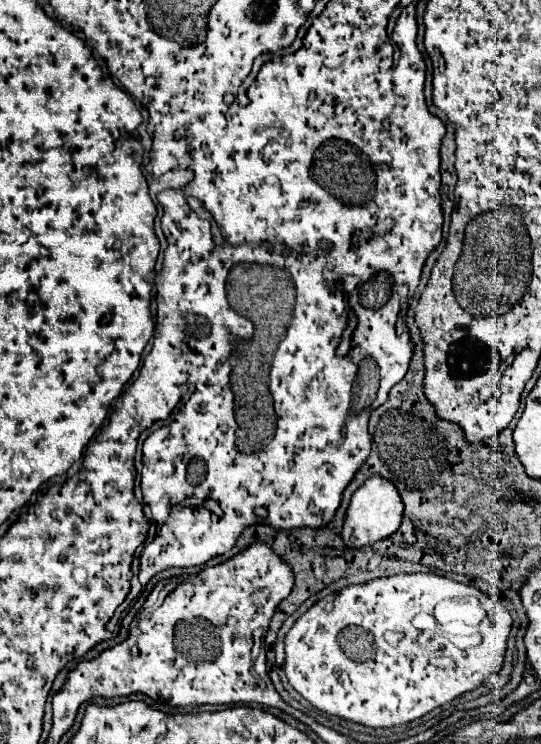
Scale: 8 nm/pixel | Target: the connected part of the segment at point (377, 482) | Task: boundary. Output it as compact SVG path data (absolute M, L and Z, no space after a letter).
M380 476L368 478L354 492L350 508L346 512L346 520L344 520L344 528L342 528L344 544L352 550L362 550L362 548L370 548L378 540L392 536L400 528L402 510L404 510L404 506L402 506L402 500L398 496L398 490L388 480L384 480Z

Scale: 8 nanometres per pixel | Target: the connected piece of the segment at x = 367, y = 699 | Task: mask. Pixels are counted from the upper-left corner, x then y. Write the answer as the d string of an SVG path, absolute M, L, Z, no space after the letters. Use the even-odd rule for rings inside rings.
M398 574L398 576L390 576L390 578L378 578L366 584L358 584L358 586L348 586L344 588L340 594L336 594L334 598L322 598L318 600L308 612L304 612L294 626L290 628L290 632L286 634L286 664L284 664L284 672L286 678L290 682L290 686L302 696L306 698L312 706L316 706L318 710L332 714L332 716L340 716L344 720L356 722L356 724L364 724L370 728L390 728L390 726L400 726L406 724L410 720L416 720L424 714L428 714L430 710L452 702L454 698L458 698L464 692L470 692L478 686L482 686L482 682L486 678L490 678L492 674L496 674L502 666L504 666L504 656L506 656L506 642L510 636L510 628L512 628L512 616L510 612L502 606L500 600L490 598L486 592L478 590L476 586L470 584L460 584L454 582L450 578L444 576L436 576L436 574ZM424 616L428 620L428 624L420 624L416 626L416 618Z

